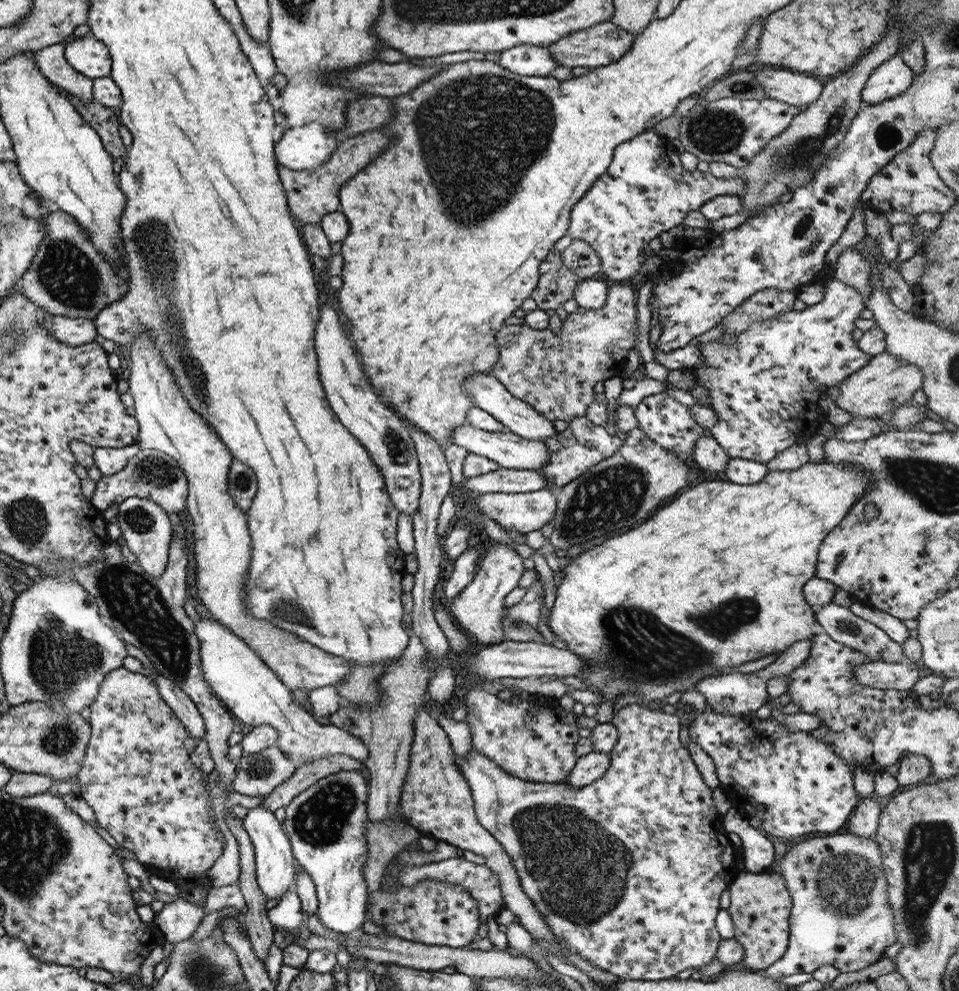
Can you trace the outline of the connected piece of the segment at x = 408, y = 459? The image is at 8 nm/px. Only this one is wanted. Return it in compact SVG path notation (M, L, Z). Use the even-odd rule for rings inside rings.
M330 303L319 308L318 323L314 327L314 351L319 380L329 408L349 434L361 443L372 463L382 474L385 491L395 511L409 514L412 518L419 505L421 484L414 442L398 416L391 412L375 394L362 370L353 344Z

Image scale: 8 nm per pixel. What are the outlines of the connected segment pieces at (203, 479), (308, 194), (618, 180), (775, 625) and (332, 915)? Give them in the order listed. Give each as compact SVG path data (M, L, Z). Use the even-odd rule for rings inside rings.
M145 328L142 332L138 332L138 336L132 340L132 344L128 347L129 362L131 363L129 364L127 392L132 396L134 403L131 413L138 424L136 445L141 450L153 449L167 454L173 458L185 475L187 496L183 513L189 516L193 525L194 581L199 600L211 616L218 620L219 624L225 626L227 630L258 654L258 657L269 667L269 670L279 677L287 689L305 689L309 692L327 685L335 685L350 671L349 661L341 657L334 657L292 633L277 629L267 620L253 618L248 614L248 610L244 606L244 582L247 570L249 570L249 560L251 560L251 537L249 537L244 512L235 507L226 488L229 467L233 458L221 439L213 432L212 426L209 426L208 422L205 422L198 414L195 414L194 410L189 408L171 371L164 363L164 358L161 358L158 348L154 346L154 340L148 330L149 328Z
M380 129L366 130L358 132L355 136L339 139L333 155L313 170L294 171L277 164L276 169L291 218L297 219L301 223L306 222L318 226L324 214L339 210L338 192L341 185L366 164L368 165L369 161L377 158L379 154L383 154L383 150L389 148L393 139L394 136L390 136L388 132L382 132Z
M647 130L615 146L609 167L571 207L567 233L572 241L582 240L595 251L600 259L598 276L601 279L607 283L621 281L624 278L632 279L645 262L643 248L651 238L657 237L660 232L681 225L689 210L698 210L710 198L722 194L741 194L743 189L744 182L740 177L715 178L709 171L699 172L694 169L689 172L683 169L669 141L653 130Z
M824 460L817 463L808 461L795 470L769 470L759 482L749 485L733 484L729 481L702 481L689 487L689 490L685 490L683 494L681 492L669 504L661 506L641 526L627 533L623 532L619 536L610 537L605 542L583 551L575 560L571 560L561 570L562 577L554 587L554 601L548 614L549 629L553 636L565 642L569 652L580 656L586 662L586 667L576 677L581 678L586 690L597 692L596 707L607 699L625 700L625 703L626 700L635 700L646 705L657 705L673 692L683 693L694 688L694 684L705 677L713 676L721 668L733 669L744 662L751 662L776 652L782 653L793 643L814 637L811 630L811 624L815 624L816 621L814 608L805 602L801 592L802 586L814 575L818 546L823 538L845 518L845 513L851 510L851 506L865 494L866 490L869 490L871 485L872 474L868 470L858 466L848 466L843 462L835 465Z
M355 770L341 771L327 775L313 782L303 792L299 792L284 807L282 829L287 832L295 865L302 867L314 884L315 914L319 920L337 934L354 934L361 929L363 912L365 912L367 886L361 869L367 858L365 807L367 802L367 784L361 772Z

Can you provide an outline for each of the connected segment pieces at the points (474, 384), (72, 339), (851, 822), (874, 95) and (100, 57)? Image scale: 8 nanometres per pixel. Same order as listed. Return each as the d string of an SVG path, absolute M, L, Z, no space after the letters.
M475 373L462 380L462 388L472 398L475 407L490 414L497 422L506 428L507 433L513 433L527 440L544 441L544 438L551 438L558 432L553 430L553 425L546 418L543 418L536 410L533 410L526 402L513 398L508 390L491 374L482 375Z
M46 313L38 325L47 329L59 342L69 346L81 346L98 340L92 319L65 318L65 316L54 316Z
M871 793L859 797L858 803L846 822L845 828L848 833L864 836L865 838L874 836L881 808L879 808L877 801L871 797Z
M899 54L876 66L861 89L860 99L869 105L893 99L903 93L913 78Z
M87 34L85 37L75 37L64 41L62 56L75 72L91 80L109 77L110 55L99 40Z

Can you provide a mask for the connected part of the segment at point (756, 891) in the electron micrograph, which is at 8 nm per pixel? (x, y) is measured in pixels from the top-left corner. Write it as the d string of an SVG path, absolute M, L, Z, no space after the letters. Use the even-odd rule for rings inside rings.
M740 870L729 883L730 903L728 913L733 925L733 936L743 947L741 964L752 972L763 972L786 951L788 945L788 918L792 898L779 872L751 873Z

